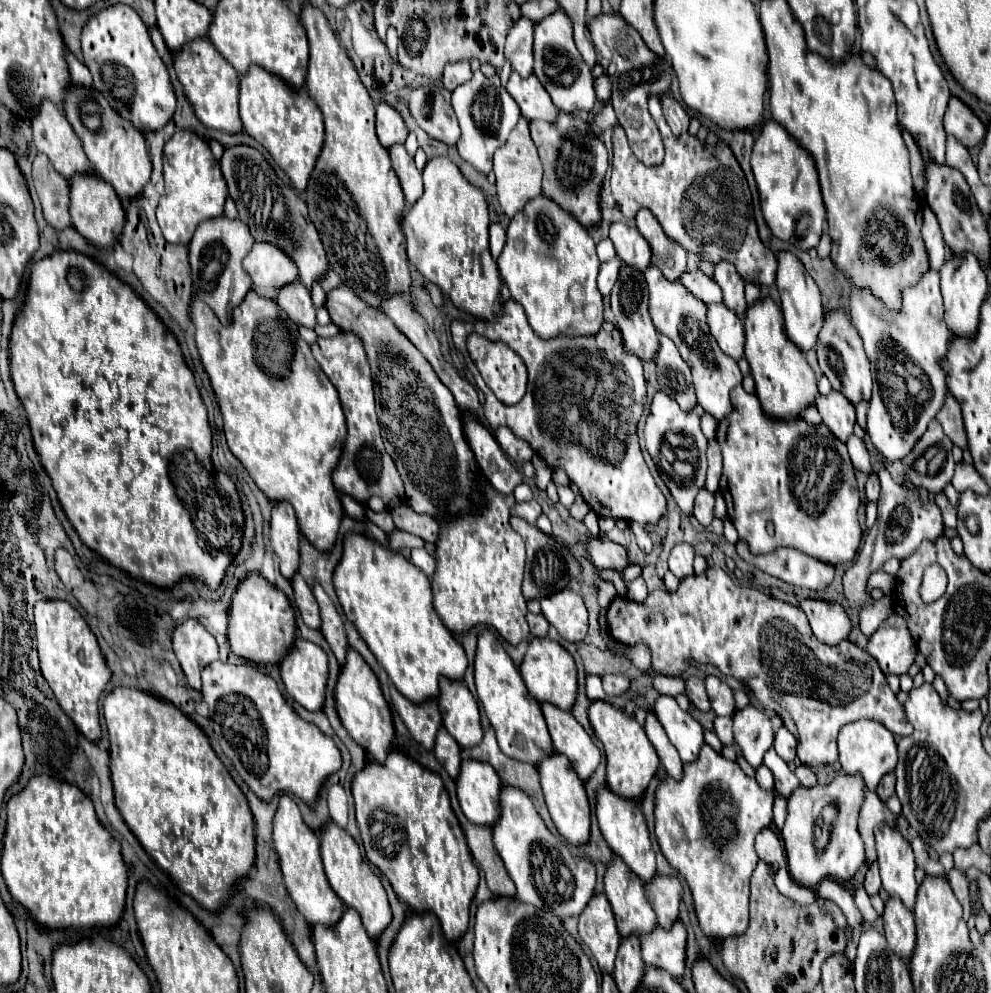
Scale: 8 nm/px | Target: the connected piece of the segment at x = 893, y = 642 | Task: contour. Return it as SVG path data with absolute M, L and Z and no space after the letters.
M892 614L868 640L866 652L876 658L884 674L906 674L914 664L916 642L906 626L906 620Z

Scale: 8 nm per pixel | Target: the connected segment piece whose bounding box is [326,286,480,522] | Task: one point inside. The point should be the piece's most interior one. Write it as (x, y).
(422, 427)

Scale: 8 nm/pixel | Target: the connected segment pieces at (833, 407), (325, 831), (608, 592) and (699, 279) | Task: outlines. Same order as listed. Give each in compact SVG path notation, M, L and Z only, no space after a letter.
M832 390L828 396L818 394L816 406L822 414L822 422L832 430L832 434L838 436L838 440L846 442L856 422L854 404L844 394Z
M328 820L320 832L320 854L332 890L342 898L348 908L354 908L360 914L370 938L378 938L378 934L390 924L390 906L380 878L372 872L370 866L366 866L358 842L344 828Z
M598 580L598 588L600 588L600 596L598 596L598 602L600 602L600 608L602 608L602 612L606 612L608 610L608 606L610 606L610 602L612 602L612 598L616 596L616 588L610 584L610 582L606 582L606 580Z
M684 272L684 274L680 276L680 282L682 282L696 298L700 298L704 304L722 304L722 302L724 302L724 300L722 300L722 290L720 290L720 286L718 286L712 278L704 276L702 272Z

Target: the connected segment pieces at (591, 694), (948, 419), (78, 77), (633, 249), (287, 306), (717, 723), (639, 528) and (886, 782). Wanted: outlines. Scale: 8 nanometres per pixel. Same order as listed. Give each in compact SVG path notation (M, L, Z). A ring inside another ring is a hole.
M586 676L586 696L590 700L604 700L604 688L600 682L600 676Z
M946 394L944 398L944 404L940 408L940 412L936 414L936 420L940 422L940 426L944 428L946 436L958 444L960 448L966 450L966 432L964 432L964 424L962 424L962 414L960 414L960 406L958 402Z
M66 52L66 62L70 68L70 80L72 84L82 84L82 86L92 86L92 78L84 62L80 62L72 52Z
M614 222L610 226L610 240L626 264L646 270L650 264L650 246L646 246L646 240L638 234L636 228L630 228L622 222Z
M292 282L282 288L276 288L276 304L300 326L314 328L316 326L316 310L310 300L310 292L302 282Z
M716 718L716 720L714 720L714 732L716 732L716 736L720 738L722 744L734 744L730 726L732 726L730 718Z
M631 522L629 525L630 529L633 531L638 546L647 554L651 553L653 548L653 543L648 533L645 531L644 527L637 522Z
M886 774L882 778L882 782L876 788L876 794L882 802L886 802L890 796L894 796L894 786L896 786L896 776L894 774Z

